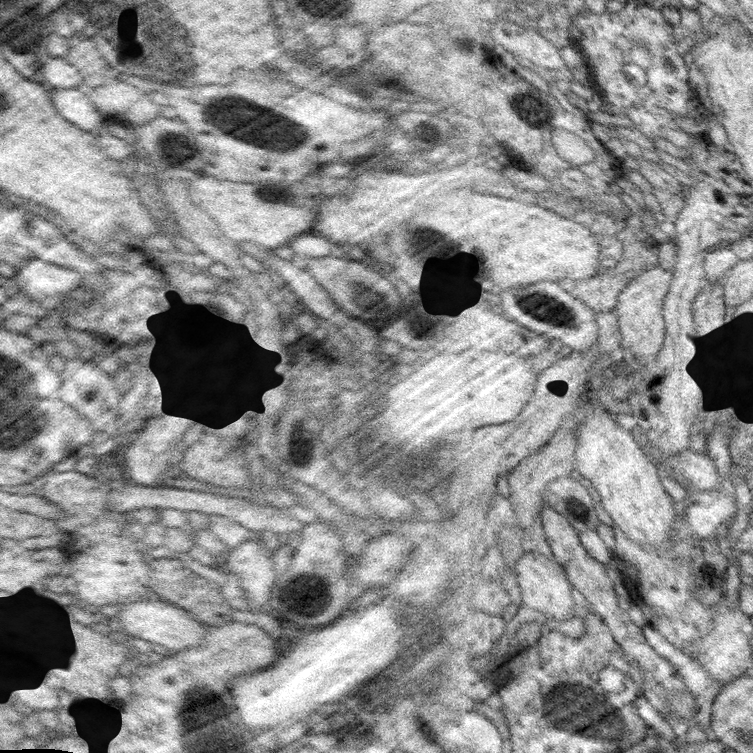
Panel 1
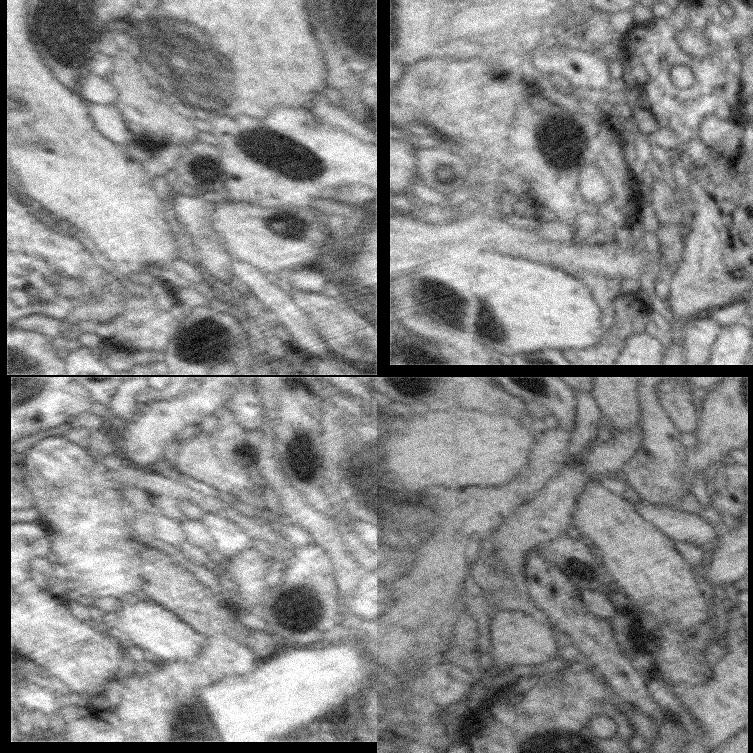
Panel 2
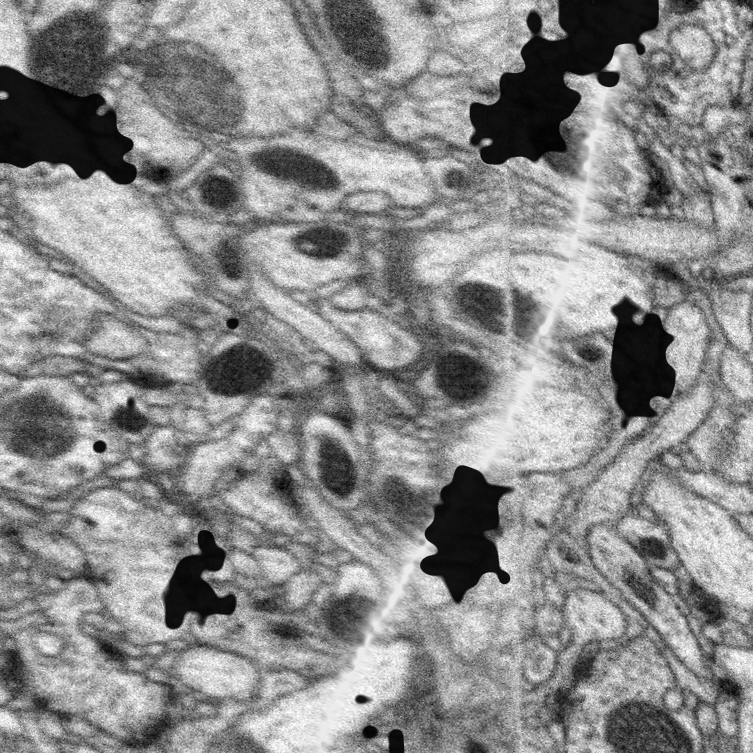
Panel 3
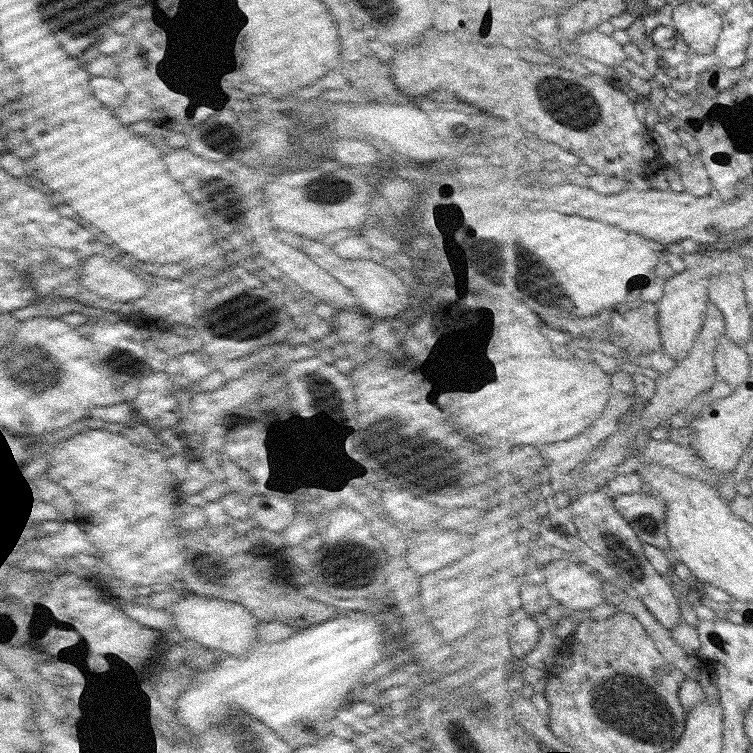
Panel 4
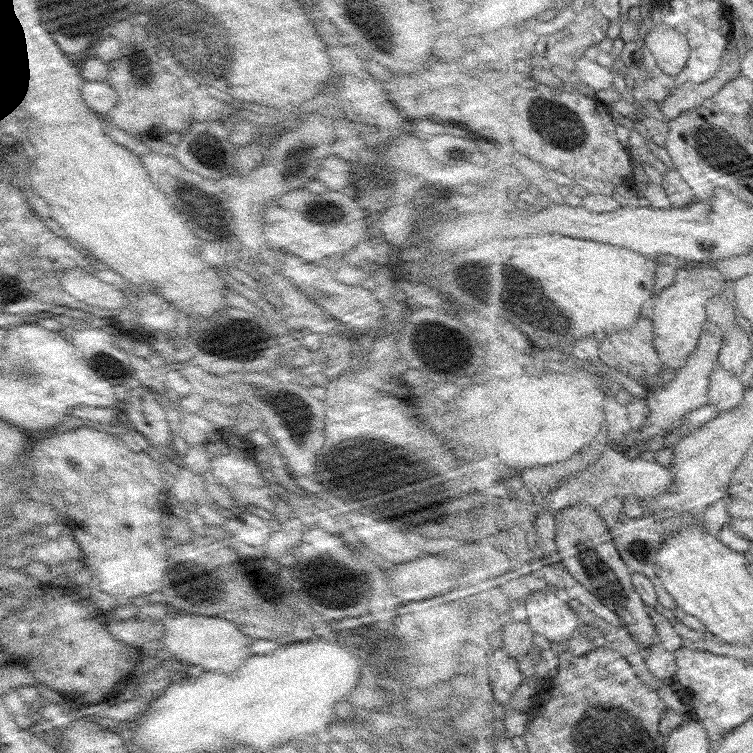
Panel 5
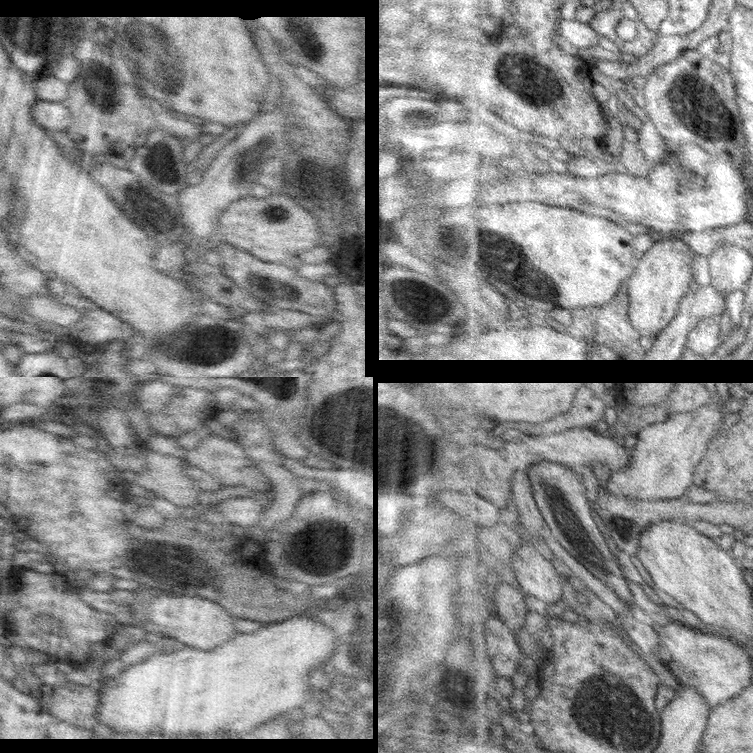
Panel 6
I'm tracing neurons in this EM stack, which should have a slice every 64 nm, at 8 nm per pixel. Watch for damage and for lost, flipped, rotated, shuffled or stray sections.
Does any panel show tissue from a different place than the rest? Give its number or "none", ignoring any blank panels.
none

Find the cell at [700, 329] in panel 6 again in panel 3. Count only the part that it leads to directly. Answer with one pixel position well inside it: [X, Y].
[733, 310]

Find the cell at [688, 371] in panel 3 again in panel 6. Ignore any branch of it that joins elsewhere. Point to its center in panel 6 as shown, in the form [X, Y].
[664, 276]

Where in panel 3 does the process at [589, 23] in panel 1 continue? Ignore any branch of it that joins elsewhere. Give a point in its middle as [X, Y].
[688, 98]

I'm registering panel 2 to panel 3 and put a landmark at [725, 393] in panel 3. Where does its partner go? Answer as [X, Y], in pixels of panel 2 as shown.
[665, 427]

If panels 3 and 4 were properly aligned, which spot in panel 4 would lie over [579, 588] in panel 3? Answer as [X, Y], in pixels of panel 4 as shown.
[565, 562]

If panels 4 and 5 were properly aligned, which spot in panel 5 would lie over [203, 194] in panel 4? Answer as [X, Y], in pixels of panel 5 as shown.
[193, 211]

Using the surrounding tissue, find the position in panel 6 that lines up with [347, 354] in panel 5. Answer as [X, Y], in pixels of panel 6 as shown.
[319, 346]

